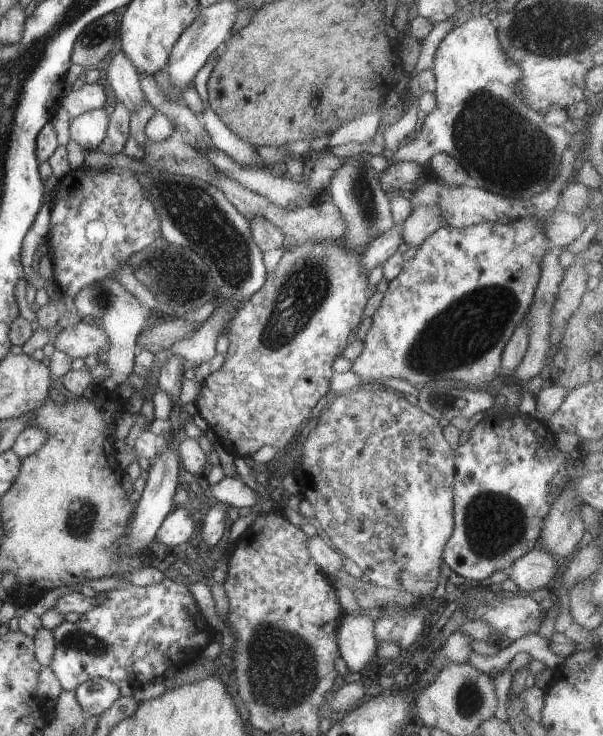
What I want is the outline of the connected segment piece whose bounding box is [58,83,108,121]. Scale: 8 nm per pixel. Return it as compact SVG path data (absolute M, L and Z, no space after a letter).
M85 84L79 90L69 91L58 105L63 105L73 121L85 112L94 109L104 109L106 106L106 88L102 84Z

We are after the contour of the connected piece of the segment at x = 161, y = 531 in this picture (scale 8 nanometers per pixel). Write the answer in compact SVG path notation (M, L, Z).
M190 506L174 508L157 530L155 546L165 552L176 553L183 542L188 542L197 525L192 519L191 511Z

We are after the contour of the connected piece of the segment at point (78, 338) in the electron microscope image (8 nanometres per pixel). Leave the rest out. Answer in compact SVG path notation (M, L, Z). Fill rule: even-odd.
M80 321L74 326L62 328L52 339L56 351L74 358L97 358L109 347L109 336L98 325Z

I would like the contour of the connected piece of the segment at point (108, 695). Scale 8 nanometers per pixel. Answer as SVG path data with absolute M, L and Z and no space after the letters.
M98 677L86 680L74 692L87 717L101 715L122 696L118 683Z

